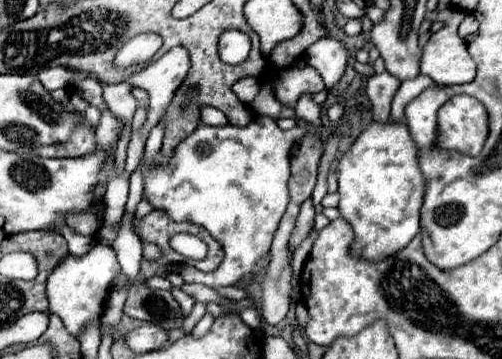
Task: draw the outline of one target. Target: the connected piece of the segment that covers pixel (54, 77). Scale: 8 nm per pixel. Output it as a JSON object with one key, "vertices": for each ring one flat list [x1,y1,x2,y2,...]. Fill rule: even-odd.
{"vertices":[[55,66,55,68,47,68,43,72,39,72,37,76,41,80,41,84,47,88,47,90,59,90,59,88,67,88,75,74,71,72,71,68,65,68,65,66]]}

